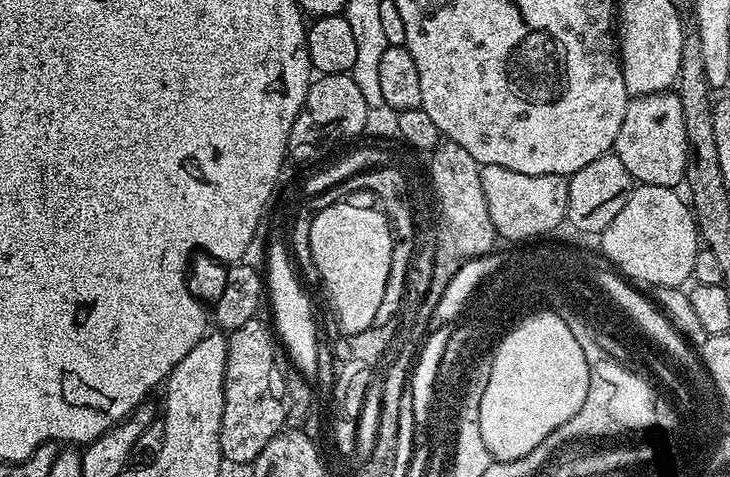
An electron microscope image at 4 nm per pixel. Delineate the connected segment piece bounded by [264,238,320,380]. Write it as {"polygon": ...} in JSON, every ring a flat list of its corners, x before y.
{"polygon":[[272,239,268,244,268,268,264,270,266,296,272,310,272,326,287,354,292,358,292,366,301,376,314,380,320,366,320,346,318,344,318,324,314,308,306,291,303,290,292,255,285,239]]}

